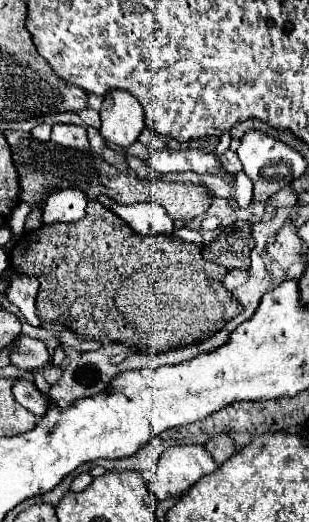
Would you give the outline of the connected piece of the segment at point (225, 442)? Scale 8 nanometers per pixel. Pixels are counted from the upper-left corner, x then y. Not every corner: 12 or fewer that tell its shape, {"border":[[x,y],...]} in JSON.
{"border":[[226,433],[216,435],[204,447],[218,465],[236,453]]}

